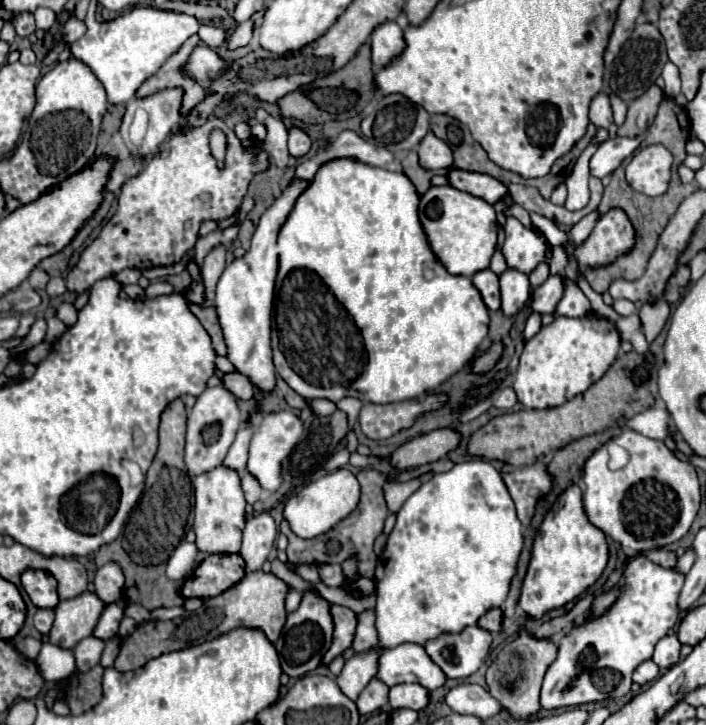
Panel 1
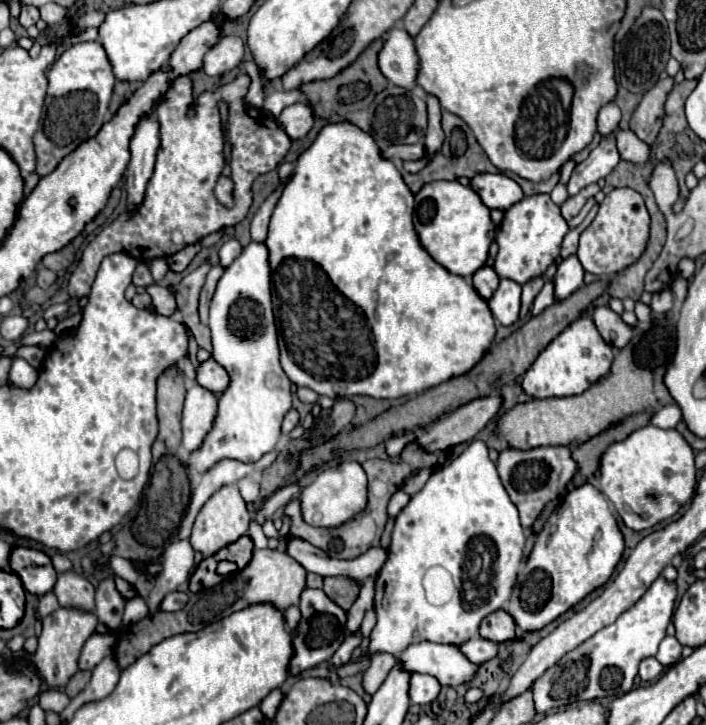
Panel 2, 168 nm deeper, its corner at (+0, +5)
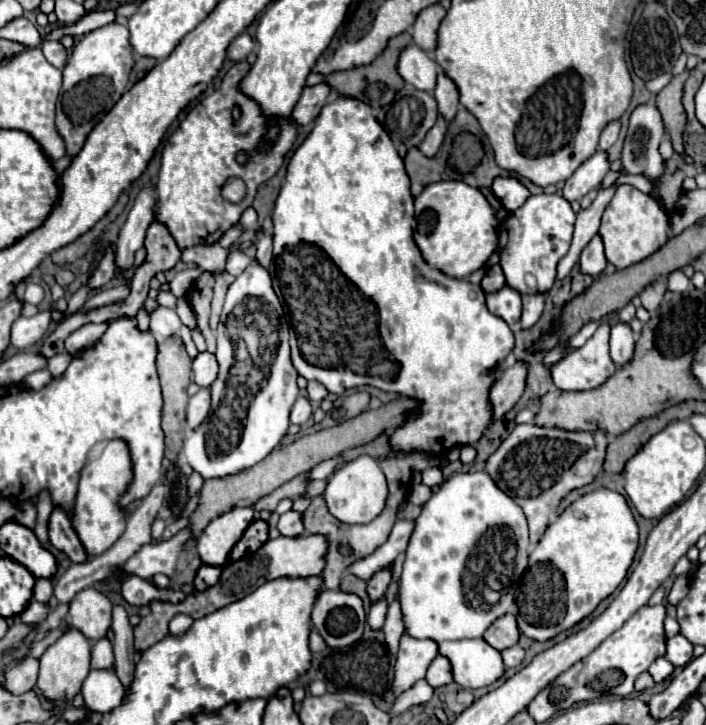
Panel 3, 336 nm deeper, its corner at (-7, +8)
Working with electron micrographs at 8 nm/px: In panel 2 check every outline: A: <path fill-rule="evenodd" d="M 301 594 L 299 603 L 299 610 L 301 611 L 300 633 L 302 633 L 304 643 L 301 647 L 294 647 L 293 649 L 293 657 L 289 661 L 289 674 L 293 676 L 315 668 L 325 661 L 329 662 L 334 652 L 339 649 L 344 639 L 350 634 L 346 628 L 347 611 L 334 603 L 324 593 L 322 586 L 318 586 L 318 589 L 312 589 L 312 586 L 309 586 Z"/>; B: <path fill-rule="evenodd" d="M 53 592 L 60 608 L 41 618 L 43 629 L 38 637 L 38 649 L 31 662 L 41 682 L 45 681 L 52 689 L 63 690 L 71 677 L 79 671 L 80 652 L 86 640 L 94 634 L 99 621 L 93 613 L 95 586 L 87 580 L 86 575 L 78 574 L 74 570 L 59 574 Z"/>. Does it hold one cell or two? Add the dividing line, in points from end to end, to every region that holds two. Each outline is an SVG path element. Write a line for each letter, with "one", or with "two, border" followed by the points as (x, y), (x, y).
A: one
B: two, border (60, 607), (80, 608), (92, 612)

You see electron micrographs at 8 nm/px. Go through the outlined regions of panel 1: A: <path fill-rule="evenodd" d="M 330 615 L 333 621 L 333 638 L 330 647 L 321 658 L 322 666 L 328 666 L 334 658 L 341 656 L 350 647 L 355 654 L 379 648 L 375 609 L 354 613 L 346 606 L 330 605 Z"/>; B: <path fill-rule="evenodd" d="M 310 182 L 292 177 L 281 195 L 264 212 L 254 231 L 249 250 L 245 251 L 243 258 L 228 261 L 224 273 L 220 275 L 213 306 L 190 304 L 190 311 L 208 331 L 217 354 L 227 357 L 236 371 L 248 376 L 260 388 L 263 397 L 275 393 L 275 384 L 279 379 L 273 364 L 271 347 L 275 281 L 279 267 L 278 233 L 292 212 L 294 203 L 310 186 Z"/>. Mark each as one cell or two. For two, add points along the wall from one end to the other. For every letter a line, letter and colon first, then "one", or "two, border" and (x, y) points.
A: two, border (356, 613), (354, 630), (351, 646)
B: two, border (214, 306), (221, 331), (227, 356)

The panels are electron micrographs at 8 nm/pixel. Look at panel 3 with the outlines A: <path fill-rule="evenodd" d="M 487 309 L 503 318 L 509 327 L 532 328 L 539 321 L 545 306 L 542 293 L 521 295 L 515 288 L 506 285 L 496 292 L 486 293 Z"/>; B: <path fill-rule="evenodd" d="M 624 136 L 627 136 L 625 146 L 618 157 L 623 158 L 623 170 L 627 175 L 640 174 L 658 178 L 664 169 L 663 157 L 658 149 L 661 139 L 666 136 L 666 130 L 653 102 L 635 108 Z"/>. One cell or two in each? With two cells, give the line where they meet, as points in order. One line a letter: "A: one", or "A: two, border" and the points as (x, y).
A: two, border (522, 295), (521, 314), (517, 322), (518, 325)
B: one

